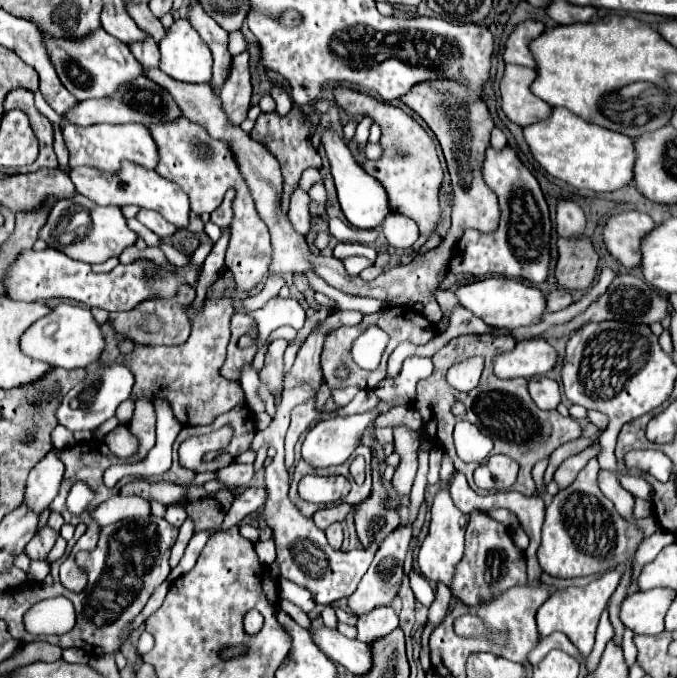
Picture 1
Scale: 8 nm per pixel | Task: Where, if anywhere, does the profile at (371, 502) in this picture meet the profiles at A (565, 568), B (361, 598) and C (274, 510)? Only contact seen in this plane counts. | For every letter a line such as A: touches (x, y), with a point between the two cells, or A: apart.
A: apart
B: touches (390, 533)
C: touches (370, 543)

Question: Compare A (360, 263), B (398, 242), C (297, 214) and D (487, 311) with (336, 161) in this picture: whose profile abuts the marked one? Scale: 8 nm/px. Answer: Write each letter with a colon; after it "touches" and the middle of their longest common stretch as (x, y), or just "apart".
A: apart
B: touches (384, 217)
C: apart
D: apart

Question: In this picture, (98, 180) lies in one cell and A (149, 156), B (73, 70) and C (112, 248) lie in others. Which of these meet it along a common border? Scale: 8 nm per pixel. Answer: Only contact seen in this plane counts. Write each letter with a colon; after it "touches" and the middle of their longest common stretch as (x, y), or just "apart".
A: touches (118, 171)
B: apart
C: touches (107, 205)

